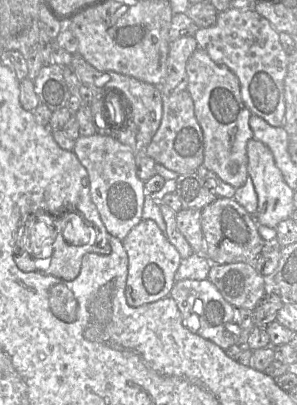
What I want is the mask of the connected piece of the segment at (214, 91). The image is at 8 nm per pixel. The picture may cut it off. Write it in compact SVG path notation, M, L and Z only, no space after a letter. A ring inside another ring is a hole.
M199 47L189 57L186 72L186 91L193 100L195 116L203 132L203 166L237 189L243 186L249 177L247 143L253 138L249 125L252 113L242 100L239 79L226 66L216 64L207 52ZM232 164L239 166L236 174L231 173Z

